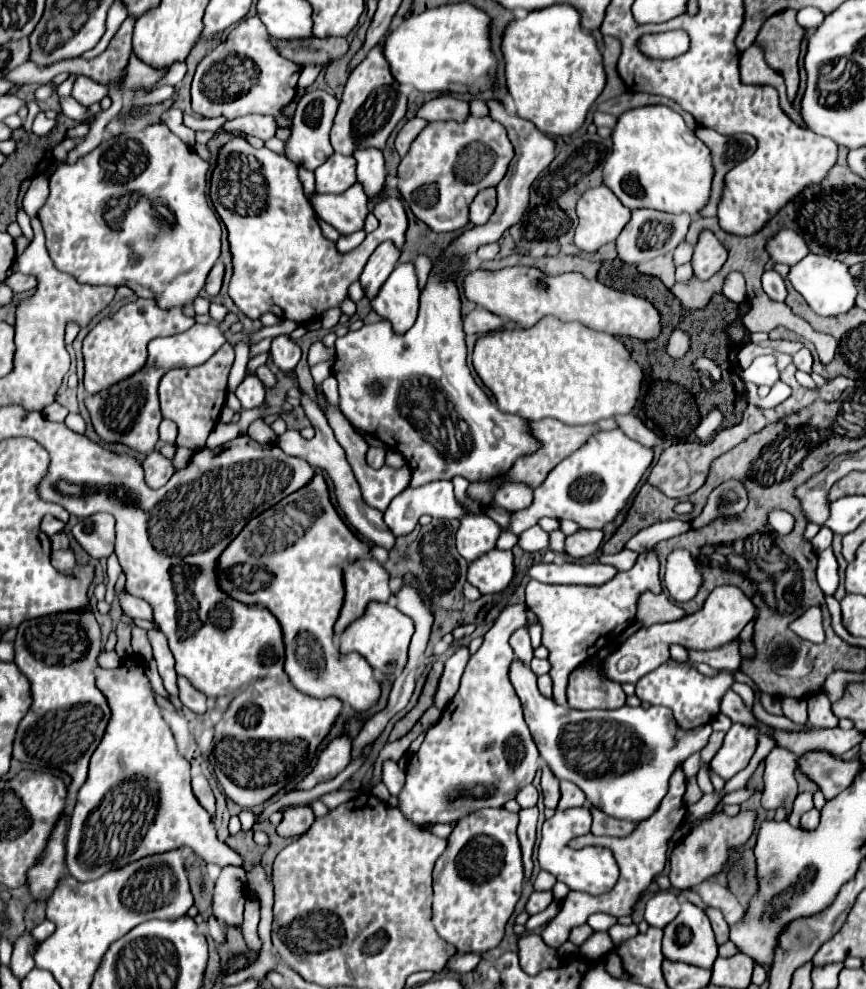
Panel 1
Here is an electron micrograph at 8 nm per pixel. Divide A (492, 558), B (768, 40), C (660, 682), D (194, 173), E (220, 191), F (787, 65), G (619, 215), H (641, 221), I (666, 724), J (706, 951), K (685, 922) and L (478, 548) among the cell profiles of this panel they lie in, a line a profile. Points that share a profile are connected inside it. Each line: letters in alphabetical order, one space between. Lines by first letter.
A
B F
C
D
E
G
H
I
J K
L

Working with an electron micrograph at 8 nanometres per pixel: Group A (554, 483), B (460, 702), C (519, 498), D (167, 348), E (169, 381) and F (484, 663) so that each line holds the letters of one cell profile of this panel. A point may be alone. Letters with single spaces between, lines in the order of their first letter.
A
B F
C
D
E

